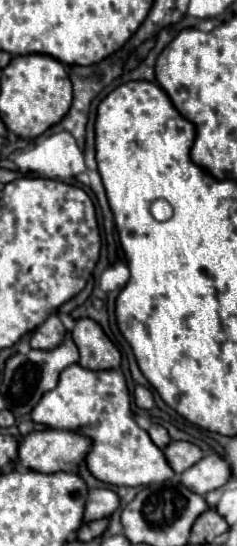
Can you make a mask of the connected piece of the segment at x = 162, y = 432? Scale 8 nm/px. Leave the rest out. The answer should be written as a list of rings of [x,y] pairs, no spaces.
[[[152,425],[150,429],[148,429],[148,433],[150,433],[150,437],[152,437],[152,441],[160,447],[160,449],[164,449],[172,439],[170,439],[170,435],[168,435],[168,431],[162,427],[162,425]]]

